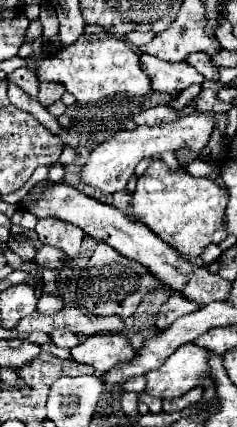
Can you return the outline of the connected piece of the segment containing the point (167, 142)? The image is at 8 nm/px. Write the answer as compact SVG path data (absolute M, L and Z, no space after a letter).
M199 114L199 116L185 116L179 122L171 122L171 124L161 124L161 126L137 126L131 132L117 132L115 136L111 136L107 142L99 144L91 154L87 164L83 166L83 180L95 188L99 188L103 194L115 194L119 190L125 190L127 180L131 178L135 166L143 160L143 158L151 158L151 156L159 156L167 150L177 152L177 150L191 150L195 154L199 154L207 144L209 138L215 130L215 116L213 114Z

